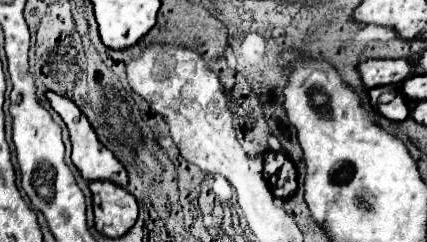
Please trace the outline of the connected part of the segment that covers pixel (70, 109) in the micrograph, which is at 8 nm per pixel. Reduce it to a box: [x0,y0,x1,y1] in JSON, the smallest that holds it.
[45,92,127,186]

